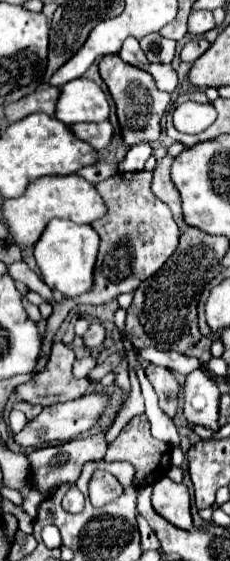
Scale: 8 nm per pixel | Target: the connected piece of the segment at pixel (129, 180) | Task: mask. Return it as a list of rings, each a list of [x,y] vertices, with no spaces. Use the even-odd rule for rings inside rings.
[[[138,171],[138,173],[116,173],[96,185],[98,193],[104,197],[104,203],[108,205],[108,213],[100,219],[94,221],[92,227],[100,235],[100,253],[96,261],[96,285],[92,291],[84,293],[84,297],[76,297],[72,301],[64,299],[56,303],[52,315],[48,317],[48,333],[43,337],[42,349],[36,371],[43,371],[49,361],[52,337],[56,329],[62,325],[66,315],[76,303],[90,303],[90,305],[100,305],[116,299],[122,293],[136,291],[136,287],[152,277],[164,261],[176,251],[178,245],[178,227],[172,219],[172,213],[168,205],[164,205],[152,191],[152,173],[148,171]]]

